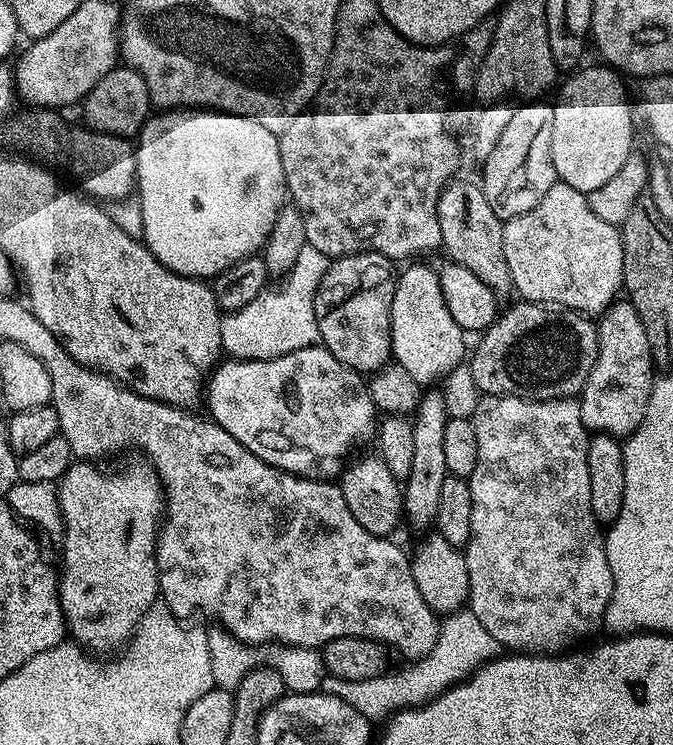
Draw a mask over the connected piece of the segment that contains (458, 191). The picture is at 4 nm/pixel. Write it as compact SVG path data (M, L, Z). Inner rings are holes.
M461 178L447 183L438 202L438 226L442 226L442 248L448 251L447 259L453 264L466 266L473 274L478 274L486 286L497 294L513 291L510 266L506 266L506 254L502 246L504 221L490 210L486 194L479 183L467 184Z

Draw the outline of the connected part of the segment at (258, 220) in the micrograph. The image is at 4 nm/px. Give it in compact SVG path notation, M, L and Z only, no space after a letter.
M164 110L159 114L149 115L144 121L143 128L138 133L135 141L136 150L136 179L135 191L140 191L140 212L138 218L144 227L142 242L170 270L183 276L197 278L214 278L222 270L234 266L247 256L255 256L268 241L270 230L274 230L274 218L278 218L281 208L286 204L286 189L284 186L284 171L282 170L282 154L277 133L268 129L267 123L252 120L249 116L229 116L226 112L211 110Z

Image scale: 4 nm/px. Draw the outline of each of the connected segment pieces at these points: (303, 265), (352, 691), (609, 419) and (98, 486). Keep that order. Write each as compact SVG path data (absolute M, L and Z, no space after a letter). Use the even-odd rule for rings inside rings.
M302 246L298 262L279 281L277 288L268 286L250 306L221 315L222 349L237 360L269 360L294 350L313 347L319 341L320 331L314 314L314 298L322 278L326 274L330 257L314 250L314 246Z
M464 606L440 620L438 642L434 642L434 650L430 650L430 654L404 666L408 668L400 668L397 672L385 671L384 675L378 678L366 678L362 682L337 680L334 684L334 695L354 706L354 710L358 710L358 714L368 720L380 722L403 708L427 704L447 688L468 679L481 664L497 659L501 652L502 645L494 638L494 634L489 634L486 626L482 626L482 622L474 618L472 609Z
M627 298L617 299L604 309L596 324L596 337L598 354L594 358L590 378L586 378L586 386L578 397L582 422L589 433L627 438L644 420L652 393L654 357L650 341L646 339L638 310L634 310Z
M139 458L140 460L128 460L124 465L121 466L117 472L107 472L104 468L95 468L95 463L92 462L74 462L70 465L70 467L66 470L66 474L63 478L61 478L58 482L58 491L60 493L60 509L62 510L62 518L64 519L64 535L62 537L62 545L64 544L64 569L59 569L58 572L58 595L60 597L60 605L62 606L62 610L64 611L64 619L66 621L67 627L69 629L72 628L76 632L80 632L79 639L81 641L89 640L90 643L93 644L96 648L104 648L107 644L116 644L119 640L127 641L129 637L135 633L136 628L140 625L140 619L143 618L148 612L153 611L154 605L152 603L157 603L158 593L160 590L160 575L158 574L158 570L156 569L156 537L160 535L160 529L162 527L162 517L166 512L166 493L164 491L164 485L160 481L160 475L156 472L156 469L152 466L151 463L147 459Z

